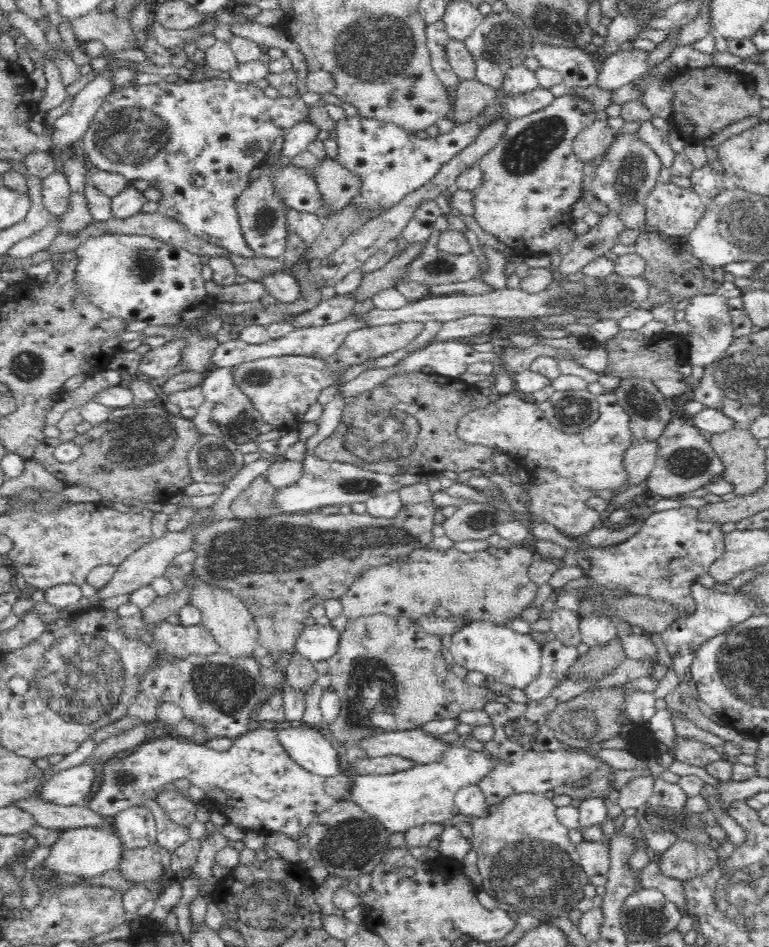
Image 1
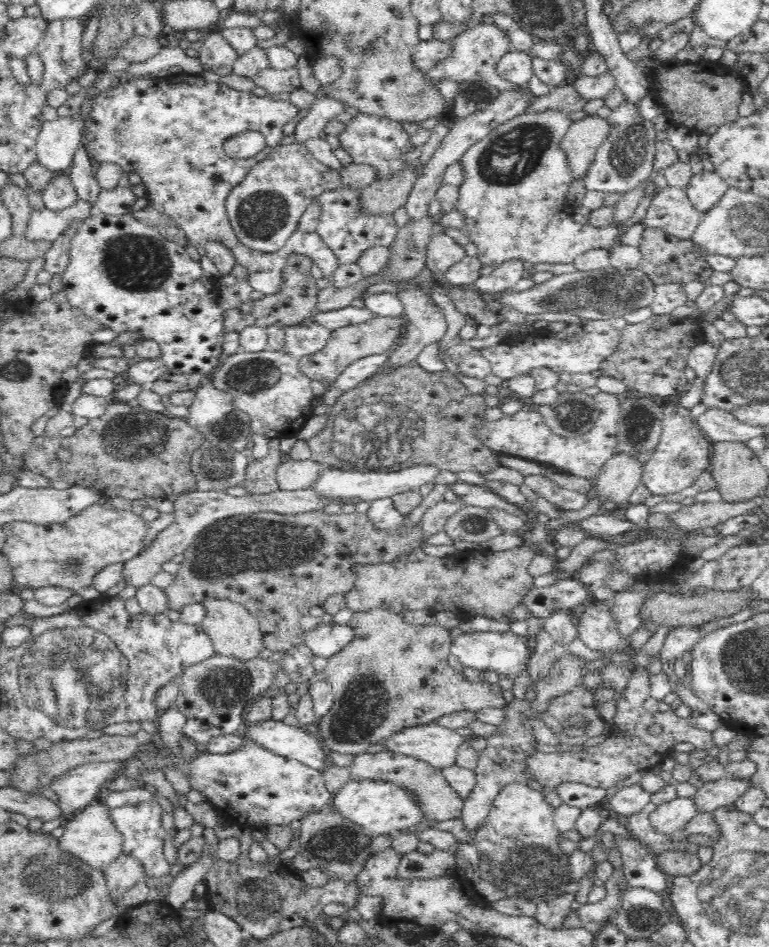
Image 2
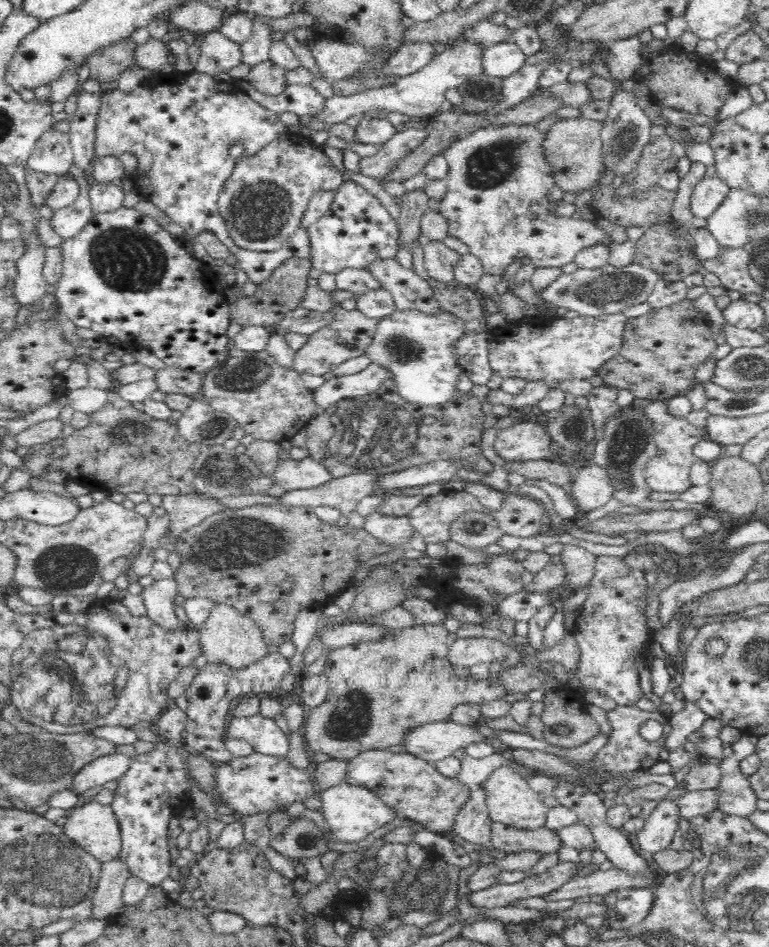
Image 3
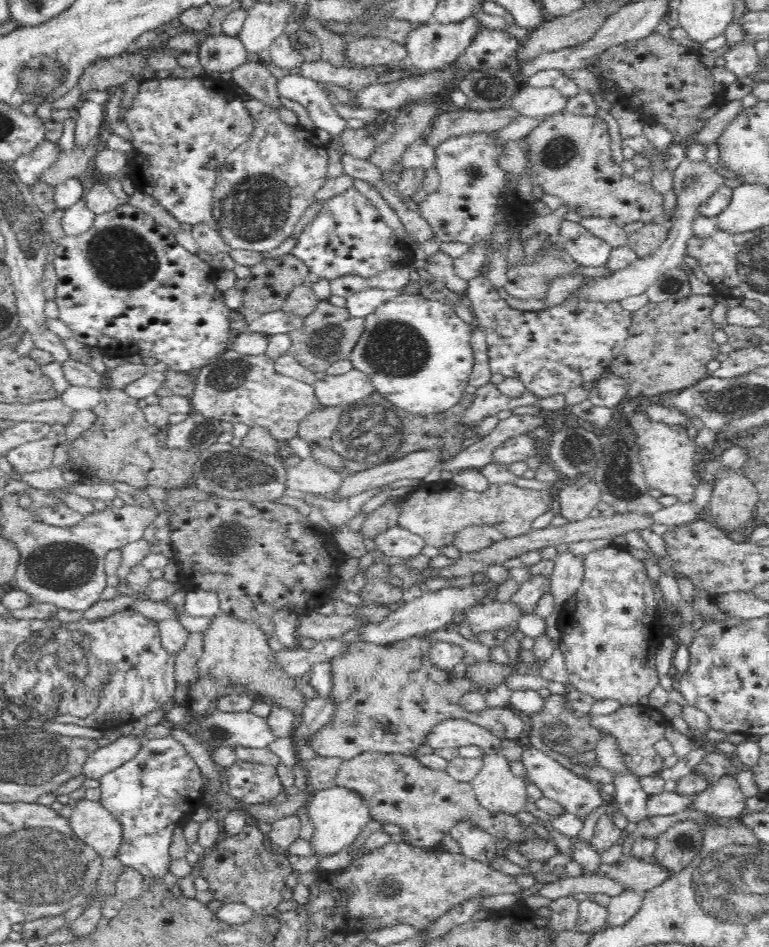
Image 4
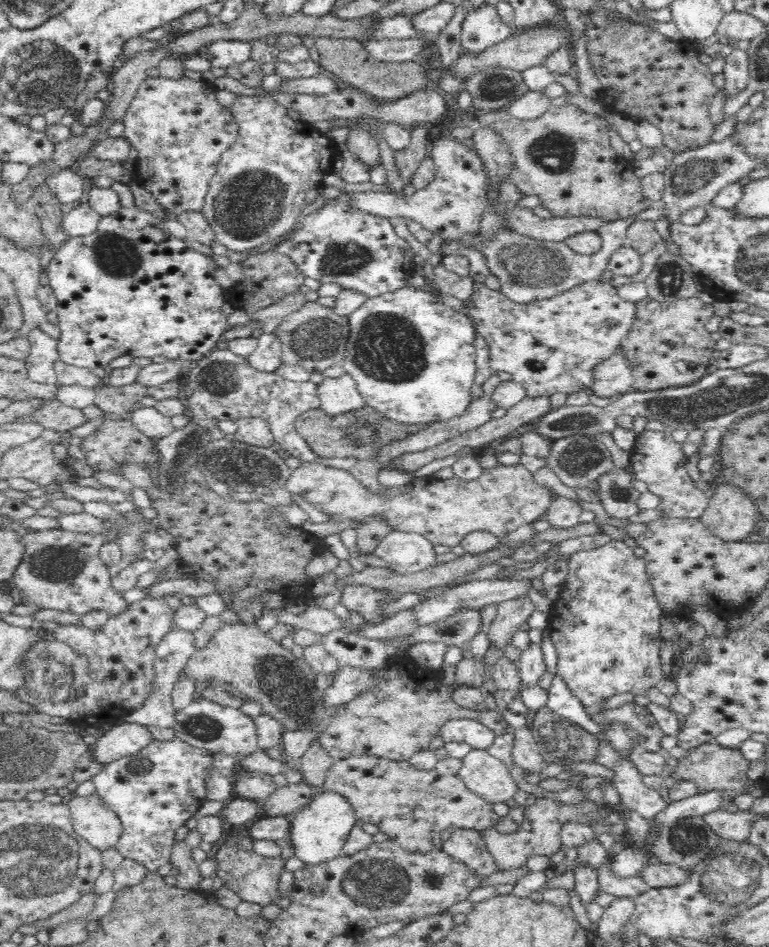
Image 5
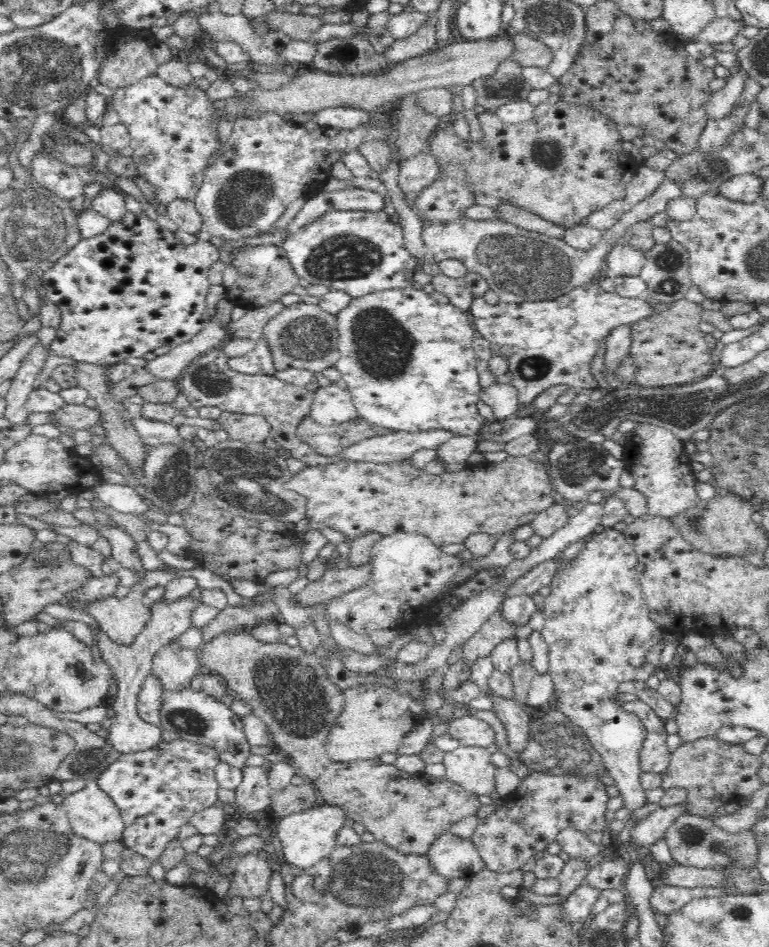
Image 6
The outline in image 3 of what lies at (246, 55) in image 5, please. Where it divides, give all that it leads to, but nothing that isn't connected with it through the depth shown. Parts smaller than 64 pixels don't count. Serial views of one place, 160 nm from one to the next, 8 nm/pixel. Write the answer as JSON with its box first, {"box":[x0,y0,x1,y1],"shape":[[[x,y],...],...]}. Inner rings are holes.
{"box":[195,30,243,77],"shape":[[[219,30],[203,34],[201,52],[195,71],[215,77],[225,75],[243,64],[241,44],[230,40]]]}

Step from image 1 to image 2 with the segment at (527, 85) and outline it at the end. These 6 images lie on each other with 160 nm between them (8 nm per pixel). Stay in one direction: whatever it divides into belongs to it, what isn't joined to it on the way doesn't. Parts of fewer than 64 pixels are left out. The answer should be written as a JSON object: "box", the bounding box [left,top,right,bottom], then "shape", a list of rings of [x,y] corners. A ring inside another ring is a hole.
{"box":[338,52,533,178],"shape":[[[506,52],[496,64],[496,74],[514,86],[528,83],[533,75],[530,52]],[[360,112],[345,124],[344,132],[338,137],[342,149],[352,155],[352,162],[374,165],[374,169],[379,172],[377,178],[391,175],[405,167],[407,161],[404,159],[404,152],[412,148],[409,135],[400,121],[378,115],[365,115]]]}

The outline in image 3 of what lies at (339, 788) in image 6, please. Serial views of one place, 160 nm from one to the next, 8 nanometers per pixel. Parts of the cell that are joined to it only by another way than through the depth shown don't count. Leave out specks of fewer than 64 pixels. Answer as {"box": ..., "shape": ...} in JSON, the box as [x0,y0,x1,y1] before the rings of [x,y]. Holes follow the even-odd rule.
{"box":[345,749,562,853],"shape":[[[388,749],[362,752],[348,763],[348,772],[345,778],[348,784],[367,788],[393,811],[396,817],[402,820],[412,820],[422,824],[428,832],[442,835],[442,832],[452,832],[455,816],[462,810],[470,798],[472,787],[462,784],[457,777],[447,777],[430,761],[412,753],[392,753]],[[495,822],[491,831],[492,847],[500,851],[517,853],[523,850],[558,852],[562,847],[556,831],[542,828],[522,828]]]}

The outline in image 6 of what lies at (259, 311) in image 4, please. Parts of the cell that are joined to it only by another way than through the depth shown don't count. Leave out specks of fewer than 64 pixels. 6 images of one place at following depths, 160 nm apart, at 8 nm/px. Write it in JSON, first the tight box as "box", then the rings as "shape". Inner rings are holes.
{"box":[225,244,299,309],"shape":[[[281,244],[243,246],[233,252],[230,263],[237,271],[238,278],[225,291],[225,298],[233,306],[243,306],[246,309],[266,306],[278,301],[282,295],[290,294],[299,282],[299,276],[293,270],[286,249]]]}

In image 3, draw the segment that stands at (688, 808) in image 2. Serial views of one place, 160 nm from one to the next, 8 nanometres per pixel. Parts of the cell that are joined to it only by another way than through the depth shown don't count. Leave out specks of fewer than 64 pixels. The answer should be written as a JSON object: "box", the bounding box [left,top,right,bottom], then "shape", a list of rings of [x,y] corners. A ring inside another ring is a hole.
{"box":[632,799,679,857],"shape":[[[670,799],[660,800],[642,830],[632,837],[635,847],[647,857],[670,847],[679,819],[675,803]]]}

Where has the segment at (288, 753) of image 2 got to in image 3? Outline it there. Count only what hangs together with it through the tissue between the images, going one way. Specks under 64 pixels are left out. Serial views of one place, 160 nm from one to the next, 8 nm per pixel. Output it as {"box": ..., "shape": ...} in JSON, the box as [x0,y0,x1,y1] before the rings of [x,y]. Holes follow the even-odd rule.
{"box":[223,714,289,758],"shape":[[[255,714],[247,717],[230,717],[223,733],[224,739],[238,739],[263,755],[287,758],[289,738],[276,725],[276,721]]]}

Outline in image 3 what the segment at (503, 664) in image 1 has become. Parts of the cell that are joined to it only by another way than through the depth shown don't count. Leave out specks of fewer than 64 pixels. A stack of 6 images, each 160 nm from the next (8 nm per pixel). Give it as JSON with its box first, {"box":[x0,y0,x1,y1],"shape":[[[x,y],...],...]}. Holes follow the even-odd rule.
{"box":[447,637,511,667],"shape":[[[487,637],[479,638],[457,638],[448,647],[447,659],[453,667],[469,667],[475,664],[484,663],[490,664],[493,660],[501,659],[504,655],[508,656],[507,650],[511,649],[502,641]]]}

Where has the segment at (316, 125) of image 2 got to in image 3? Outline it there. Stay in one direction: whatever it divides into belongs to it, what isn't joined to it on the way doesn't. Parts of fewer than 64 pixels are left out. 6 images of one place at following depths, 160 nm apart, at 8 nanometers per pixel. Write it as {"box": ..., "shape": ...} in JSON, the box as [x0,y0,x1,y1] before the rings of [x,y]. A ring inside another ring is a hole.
{"box":[316,44,484,124],"shape":[[[462,44],[456,46],[456,49],[446,48],[438,57],[418,70],[415,74],[397,78],[393,83],[383,87],[374,87],[353,92],[348,96],[334,95],[327,98],[324,104],[324,110],[316,116],[316,120],[326,122],[326,124],[344,123],[352,116],[362,117],[370,110],[386,110],[385,112],[400,112],[407,114],[415,119],[430,120],[437,112],[440,111],[440,105],[445,100],[445,94],[448,90],[457,89],[464,84],[466,78],[482,74],[482,63],[480,56],[484,52],[483,46],[475,44]]]}

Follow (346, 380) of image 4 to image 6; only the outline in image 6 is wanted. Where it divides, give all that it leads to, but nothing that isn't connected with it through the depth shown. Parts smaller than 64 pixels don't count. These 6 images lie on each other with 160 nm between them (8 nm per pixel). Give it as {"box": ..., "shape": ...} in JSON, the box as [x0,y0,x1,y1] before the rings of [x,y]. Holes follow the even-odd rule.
{"box":[309,383,359,426],"shape":[[[342,383],[330,384],[328,388],[320,387],[313,394],[309,416],[325,426],[343,424],[359,417],[352,396]]]}

